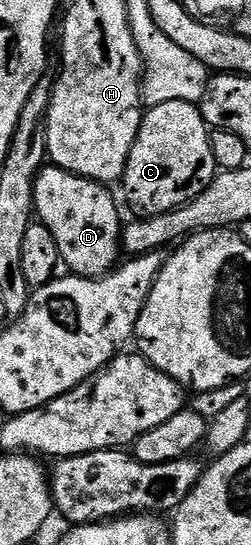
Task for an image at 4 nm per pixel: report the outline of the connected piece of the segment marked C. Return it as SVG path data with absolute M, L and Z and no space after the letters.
M186 101L163 102L142 115L141 129L131 146L123 177L134 217L148 218L182 208L213 181L219 169L215 154L211 154L210 131L200 107Z

